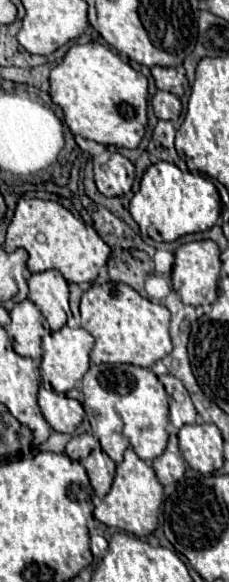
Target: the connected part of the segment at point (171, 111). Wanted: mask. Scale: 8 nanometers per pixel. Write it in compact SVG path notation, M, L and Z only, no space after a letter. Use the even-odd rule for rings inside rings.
M158 91L152 99L152 107L158 119L172 119L176 121L182 113L182 105L180 99L168 91Z

